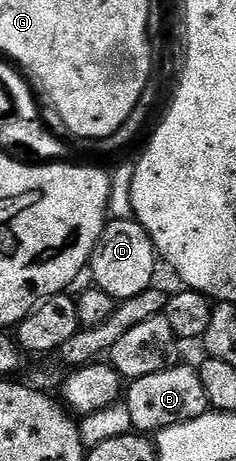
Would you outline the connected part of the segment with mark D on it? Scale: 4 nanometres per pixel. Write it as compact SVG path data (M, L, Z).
M111 220L106 230L100 235L98 245L90 256L88 273L94 276L93 284L108 295L112 295L115 302L121 303L140 295L140 291L148 291L155 284L154 272L160 266L160 258L154 252L154 244L144 231L139 221Z

